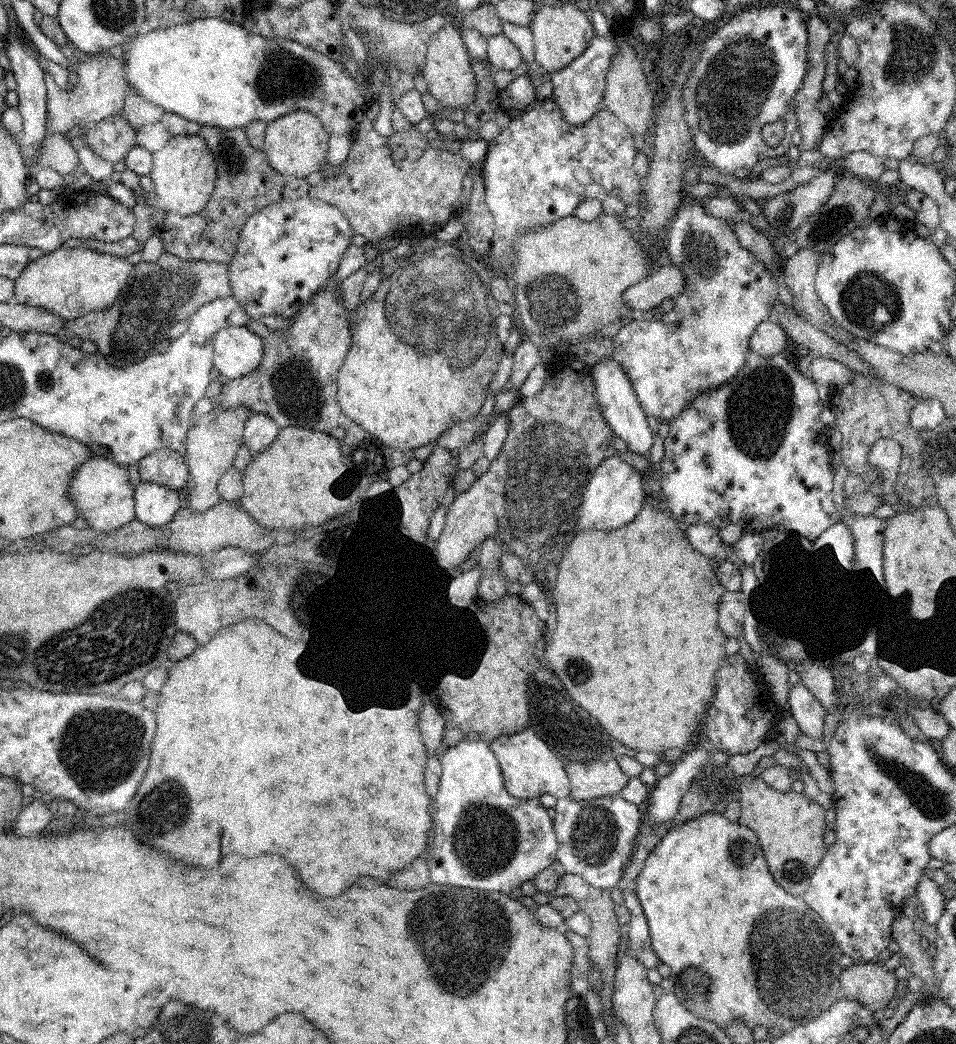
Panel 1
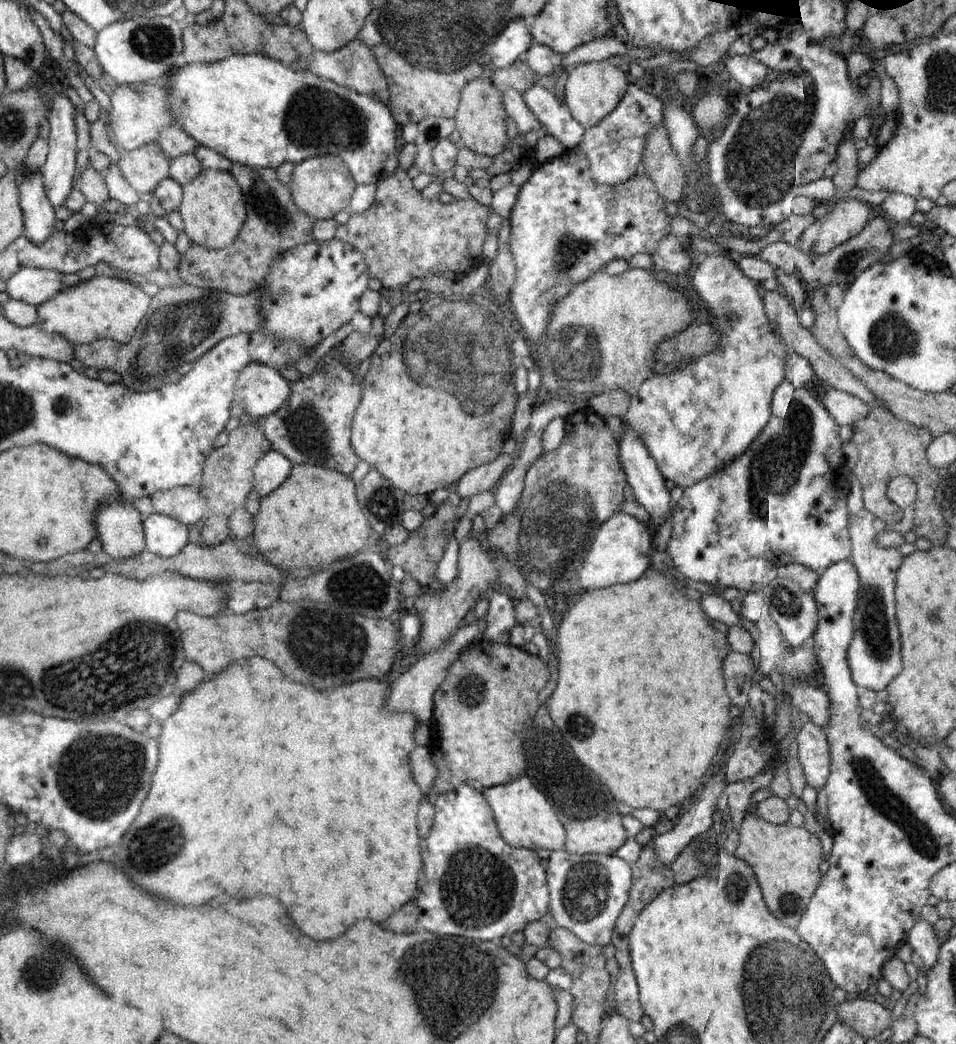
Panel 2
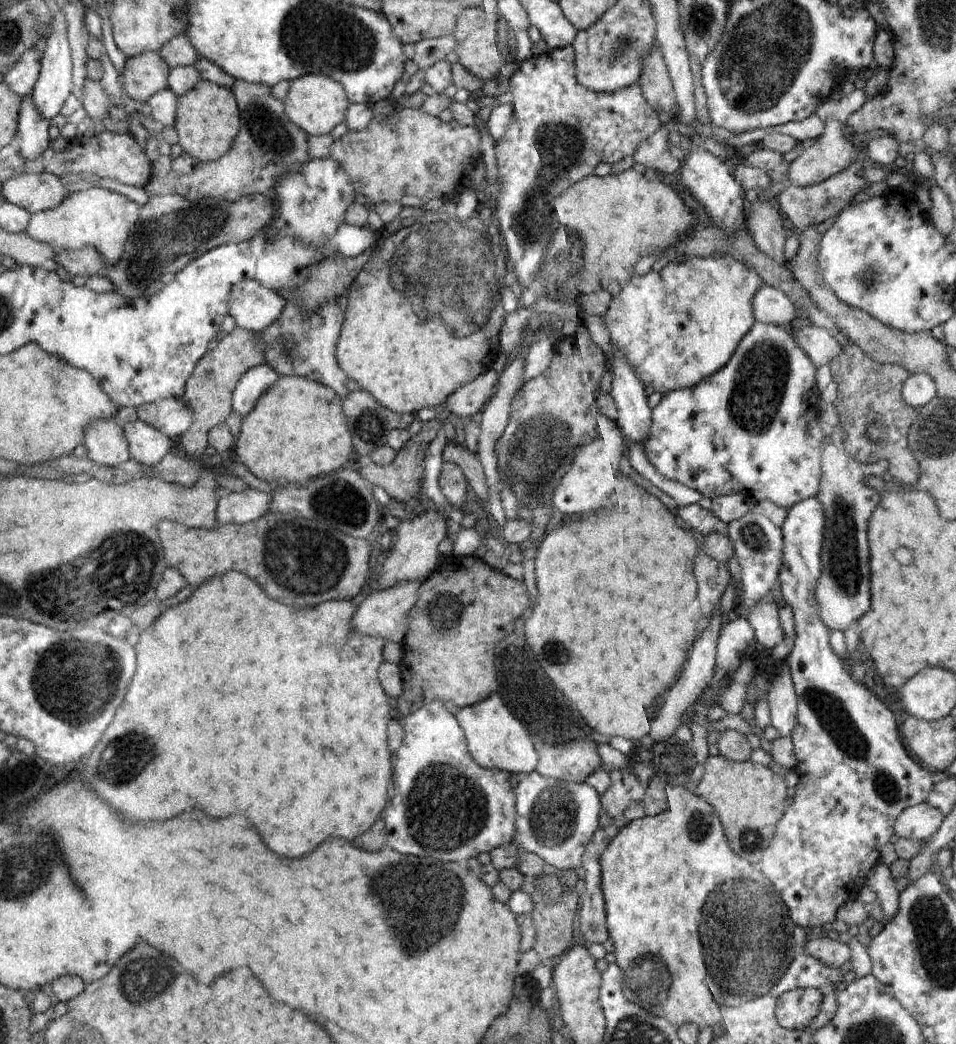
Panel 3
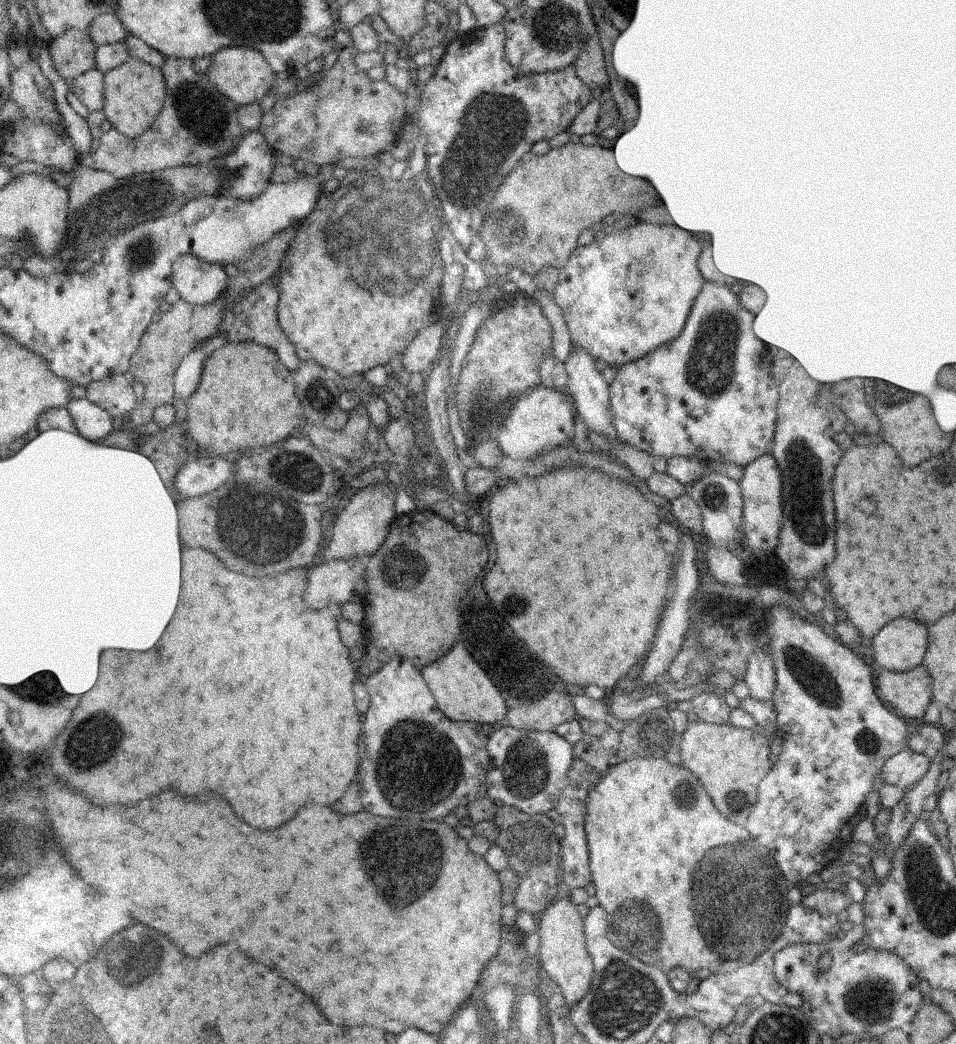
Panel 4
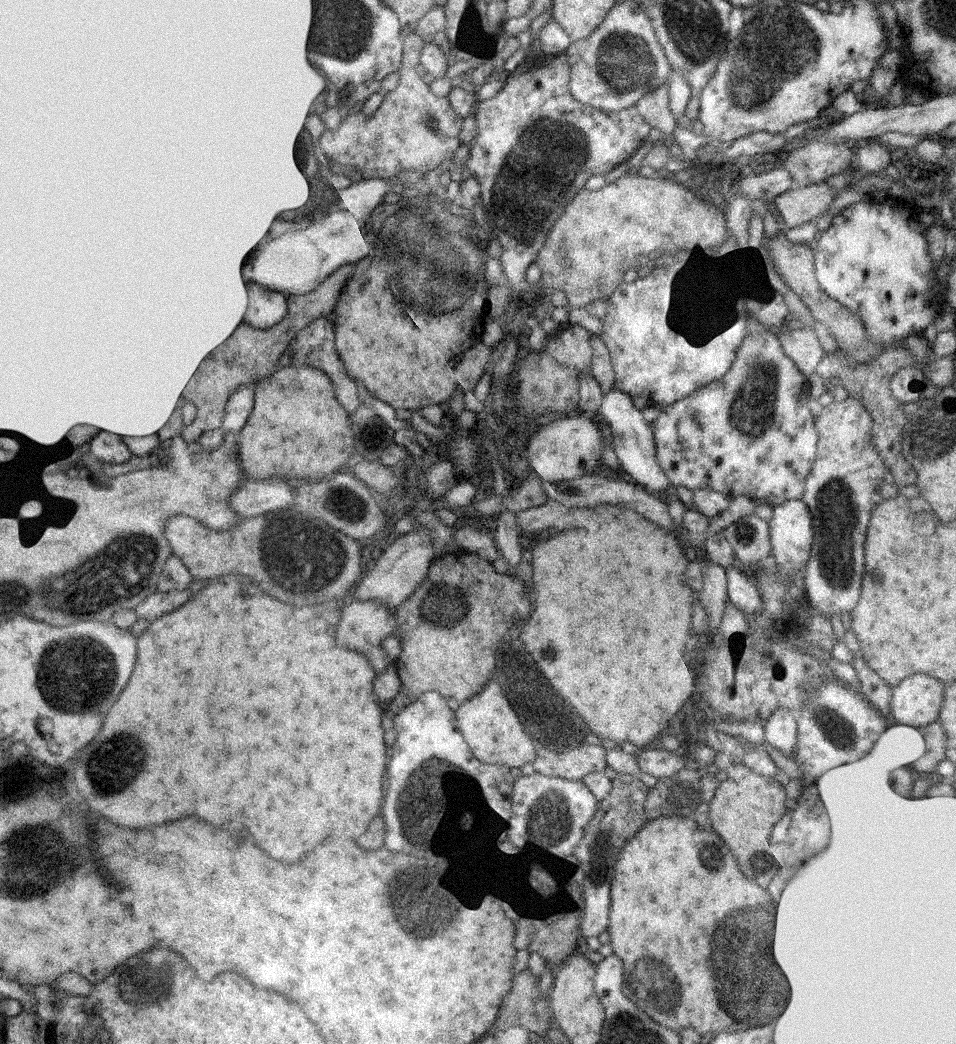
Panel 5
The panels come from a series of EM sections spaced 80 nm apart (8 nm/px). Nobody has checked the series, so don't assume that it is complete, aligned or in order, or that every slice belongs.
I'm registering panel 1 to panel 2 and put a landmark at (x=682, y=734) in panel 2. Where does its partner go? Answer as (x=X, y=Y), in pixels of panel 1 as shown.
(x=679, y=676)

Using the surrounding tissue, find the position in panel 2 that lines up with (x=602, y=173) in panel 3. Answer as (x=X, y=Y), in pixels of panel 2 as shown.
(x=614, y=274)

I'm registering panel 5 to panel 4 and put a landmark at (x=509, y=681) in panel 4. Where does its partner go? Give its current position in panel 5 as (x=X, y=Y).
(x=543, y=727)

